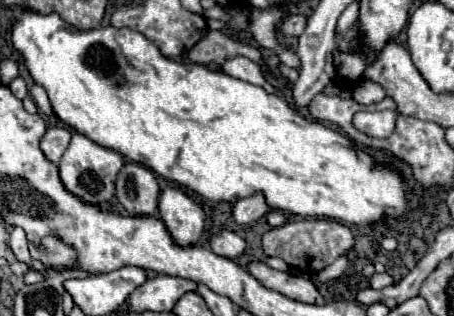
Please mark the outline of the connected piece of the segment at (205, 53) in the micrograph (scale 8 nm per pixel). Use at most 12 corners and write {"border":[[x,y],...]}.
{"border":[[207,31],[187,59],[223,65],[235,55],[257,63],[259,49],[235,41],[223,31]]}

